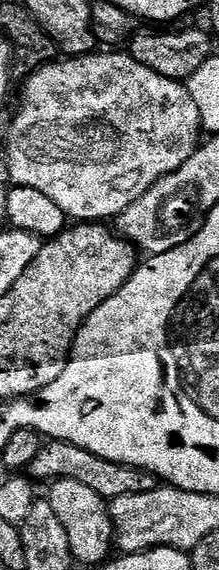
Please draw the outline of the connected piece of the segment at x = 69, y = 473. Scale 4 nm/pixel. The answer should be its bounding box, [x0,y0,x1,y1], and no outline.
[28,442,158,501]

